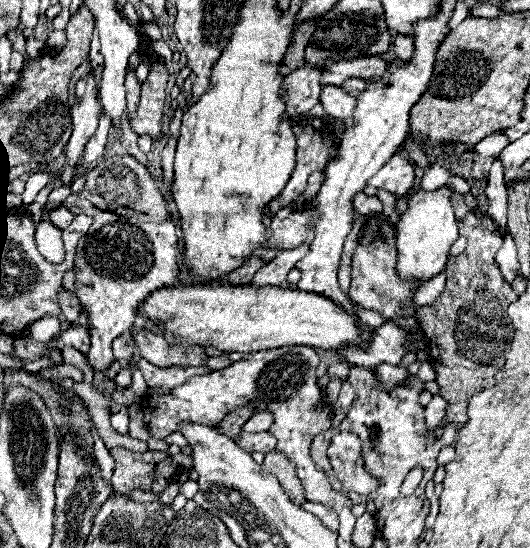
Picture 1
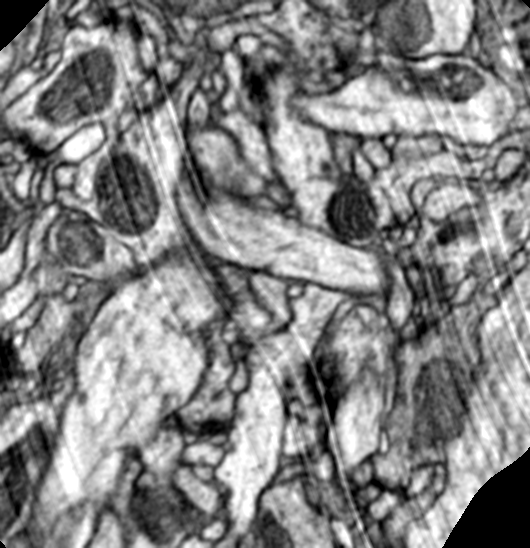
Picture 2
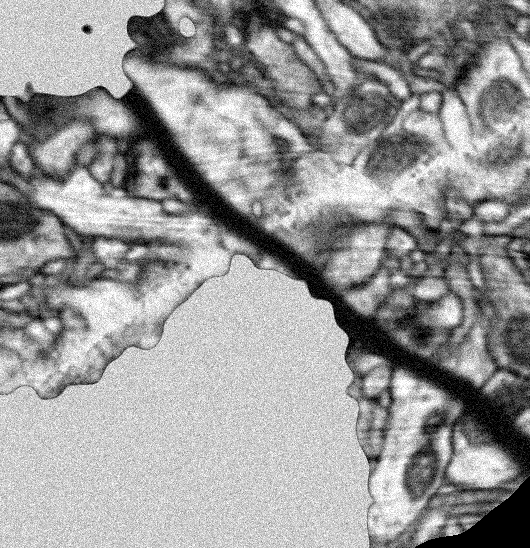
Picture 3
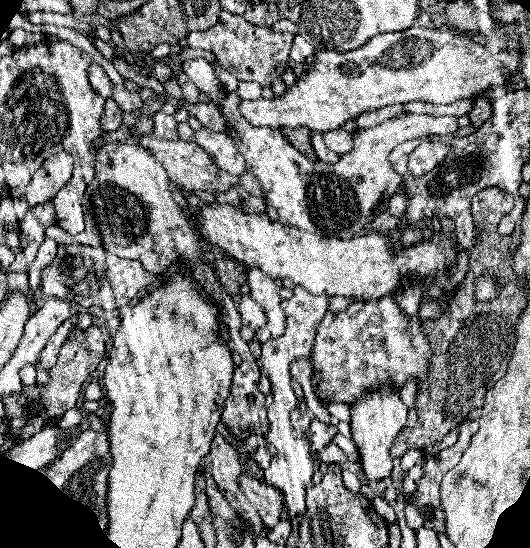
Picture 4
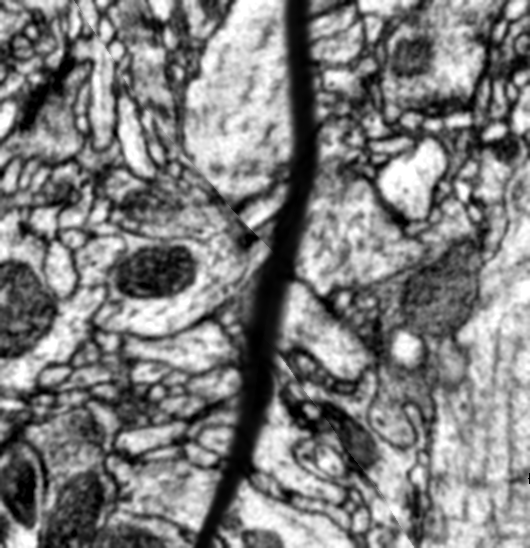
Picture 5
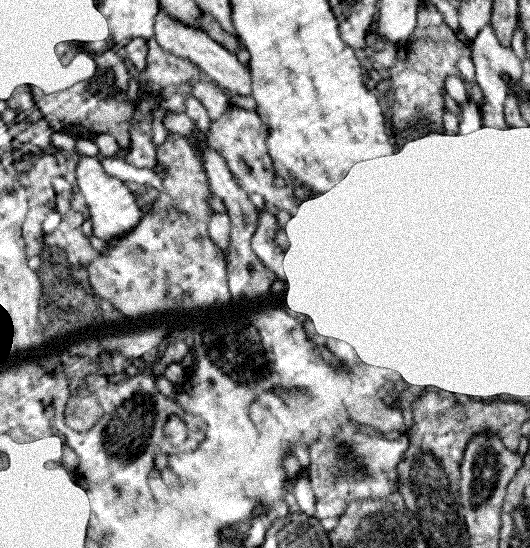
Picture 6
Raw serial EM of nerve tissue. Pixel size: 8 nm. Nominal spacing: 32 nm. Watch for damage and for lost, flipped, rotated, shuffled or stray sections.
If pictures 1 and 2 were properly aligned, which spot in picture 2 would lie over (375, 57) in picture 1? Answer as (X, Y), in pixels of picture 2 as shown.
(200, 507)

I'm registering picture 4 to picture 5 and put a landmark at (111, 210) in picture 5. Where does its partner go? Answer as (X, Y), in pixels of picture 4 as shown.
(55, 254)

